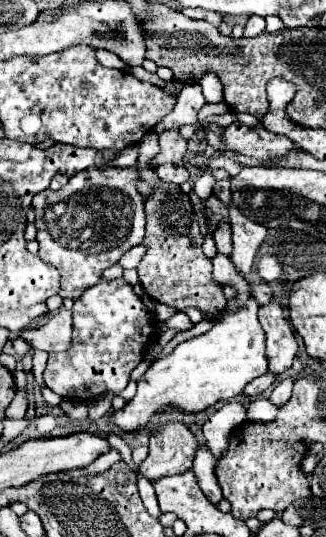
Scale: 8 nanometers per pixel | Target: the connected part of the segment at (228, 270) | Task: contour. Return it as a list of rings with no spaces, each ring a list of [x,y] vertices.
[[[217,253],[213,257],[213,275],[219,283],[225,283],[225,285],[231,285],[237,289],[237,305],[241,307],[247,299],[249,299],[249,285],[245,283],[245,279],[235,271],[235,265],[231,263],[231,259],[227,255],[221,255]]]

